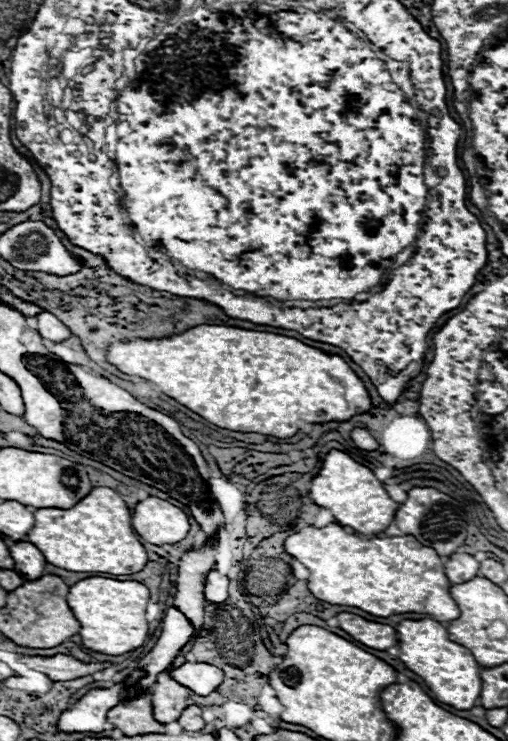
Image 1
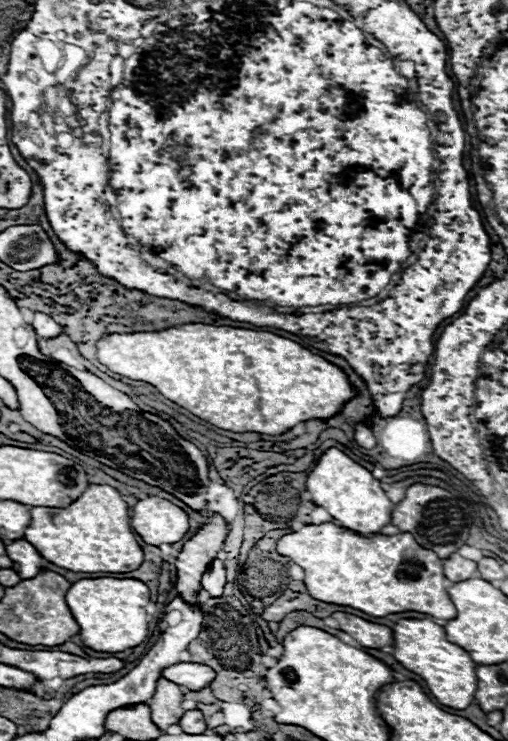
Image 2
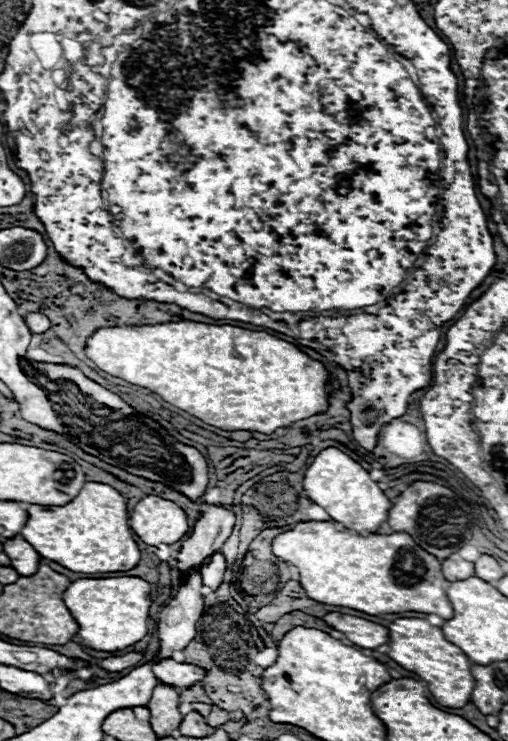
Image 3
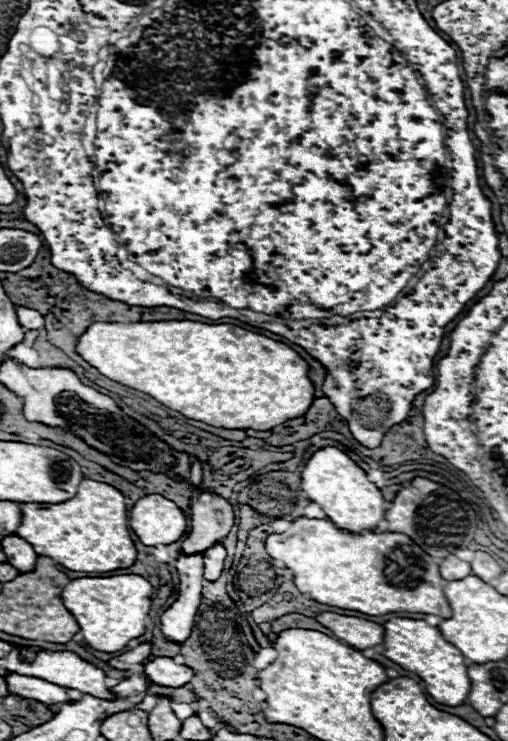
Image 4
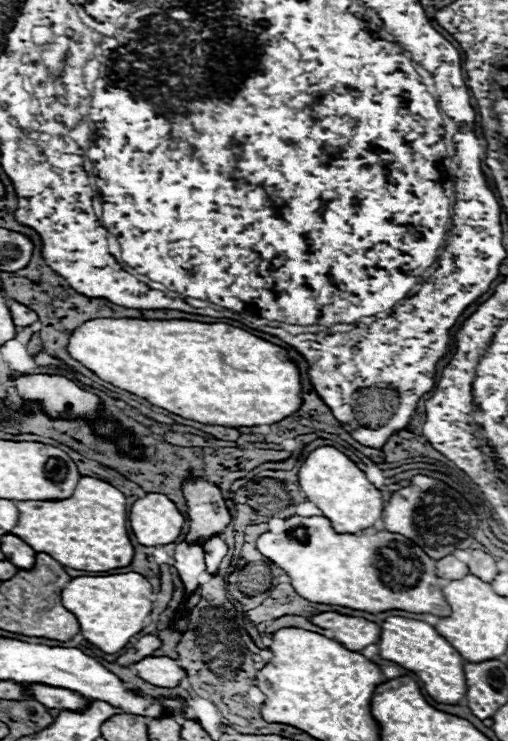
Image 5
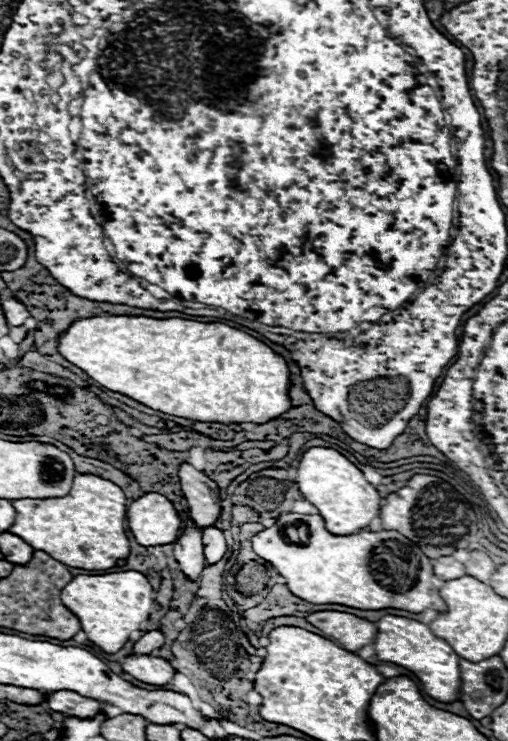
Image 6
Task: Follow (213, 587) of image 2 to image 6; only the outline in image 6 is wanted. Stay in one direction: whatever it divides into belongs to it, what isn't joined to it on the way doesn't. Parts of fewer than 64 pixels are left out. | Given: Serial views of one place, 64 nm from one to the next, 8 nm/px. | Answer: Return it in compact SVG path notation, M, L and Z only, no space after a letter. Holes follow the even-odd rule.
M206 526L202 530L202 542L204 542L204 554L208 562L218 562L226 554L226 540L220 528L216 526Z

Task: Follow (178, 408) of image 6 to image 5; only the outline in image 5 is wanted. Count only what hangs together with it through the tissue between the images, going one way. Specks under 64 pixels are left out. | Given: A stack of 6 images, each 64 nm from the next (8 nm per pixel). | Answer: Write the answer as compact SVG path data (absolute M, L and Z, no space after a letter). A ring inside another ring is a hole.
M96 318L96 320L88 320L82 326L78 326L70 340L68 340L68 354L78 360L82 366L86 366L88 370L92 370L100 380L122 388L138 398L148 400L152 406L164 408L172 414L178 414L182 418L188 420L196 420L202 424L218 424L218 426L230 426L230 428L238 428L238 426L268 426L274 424L276 420L282 420L284 416L290 416L292 412L296 412L296 408L300 408L302 398L300 398L300 372L298 366L290 360L288 352L276 344L270 344L242 328L234 328L228 324L202 324L202 322L192 322L192 320L142 320L142 318Z

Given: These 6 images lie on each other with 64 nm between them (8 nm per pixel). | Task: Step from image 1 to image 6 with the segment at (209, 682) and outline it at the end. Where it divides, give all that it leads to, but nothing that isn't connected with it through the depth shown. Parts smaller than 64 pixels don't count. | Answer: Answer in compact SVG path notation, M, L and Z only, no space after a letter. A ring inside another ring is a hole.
M148 654L126 656L126 660L122 662L122 670L132 678L144 684L154 684L154 686L164 686L176 674L174 666L168 664L168 660L152 658Z

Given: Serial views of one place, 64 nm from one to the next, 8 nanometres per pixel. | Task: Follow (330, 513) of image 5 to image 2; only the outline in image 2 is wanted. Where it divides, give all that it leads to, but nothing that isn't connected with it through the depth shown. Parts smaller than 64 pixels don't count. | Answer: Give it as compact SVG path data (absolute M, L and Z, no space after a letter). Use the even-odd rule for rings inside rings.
M328 448L316 462L316 466L308 472L306 492L316 506L322 506L330 512L334 520L338 520L344 528L350 528L360 534L380 532L392 518L394 502L388 500L386 492L380 488L380 482L358 462L348 458L338 448Z

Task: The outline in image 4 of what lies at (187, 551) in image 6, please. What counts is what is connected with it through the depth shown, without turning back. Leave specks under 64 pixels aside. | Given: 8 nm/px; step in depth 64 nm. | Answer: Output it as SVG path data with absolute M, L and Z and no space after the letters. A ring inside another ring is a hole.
M178 552L176 570L180 576L178 600L162 614L162 632L166 638L182 644L194 624L194 616L202 598L202 576L204 576L204 556L186 556Z

